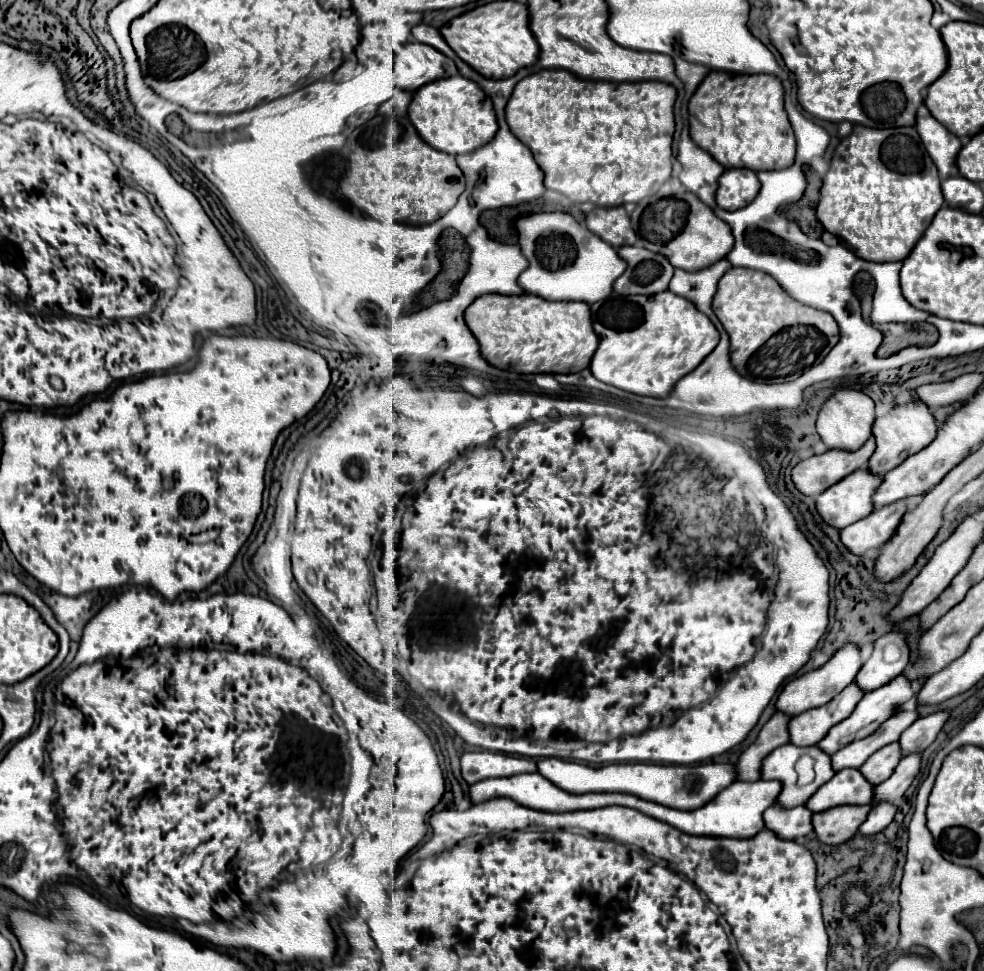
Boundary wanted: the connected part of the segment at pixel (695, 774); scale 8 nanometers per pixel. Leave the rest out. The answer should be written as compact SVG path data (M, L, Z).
M544 758L538 762L538 772L552 780L558 788L566 792L628 792L632 796L640 796L642 800L652 800L656 804L664 804L676 810L696 810L708 804L718 792L722 792L728 784L736 782L736 766L734 764L694 764L694 766L662 766L662 764L608 764L608 766L586 766L578 762L566 762L560 758Z

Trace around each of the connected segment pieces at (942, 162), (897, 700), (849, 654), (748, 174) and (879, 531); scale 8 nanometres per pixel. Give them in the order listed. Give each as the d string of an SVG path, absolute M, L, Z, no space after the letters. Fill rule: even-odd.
M921 105L916 114L915 128L920 134L920 140L930 154L932 162L936 164L940 178L946 180L950 176L958 174L956 156L962 148L962 142L958 136L948 132L938 120L930 114L925 105Z
M904 674L896 676L892 682L880 686L880 688L876 688L876 690L872 690L872 692L866 692L864 698L858 702L856 710L854 710L846 720L842 720L840 724L836 724L836 726L828 732L828 736L822 740L820 748L832 756L832 754L836 754L840 748L848 746L850 742L860 740L860 738L866 738L866 736L872 734L884 720L888 720L890 716L894 716L900 706L904 706L908 700L912 700L914 694L916 694L916 690L914 690L912 682L910 682Z
M844 644L822 668L806 672L794 680L790 680L784 690L780 692L778 700L776 700L776 708L788 716L796 716L802 714L808 708L818 708L828 704L834 696L838 696L838 692L842 692L848 684L854 682L858 670L862 666L862 658L860 658L860 648L856 644Z
M732 168L720 176L716 204L724 210L740 210L748 206L760 192L760 180L754 170Z
M924 494L908 500L898 500L896 504L888 504L884 508L874 510L870 516L850 524L840 532L842 544L852 554L858 554L858 556L866 554L868 550L880 550L896 534L908 508L918 504L922 498Z

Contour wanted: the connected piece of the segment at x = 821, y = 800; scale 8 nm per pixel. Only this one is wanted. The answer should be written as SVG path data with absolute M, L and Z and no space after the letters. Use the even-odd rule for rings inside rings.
M846 768L836 772L828 784L818 788L806 806L812 808L812 812L822 812L842 804L872 804L874 788L876 786L868 782L860 770Z

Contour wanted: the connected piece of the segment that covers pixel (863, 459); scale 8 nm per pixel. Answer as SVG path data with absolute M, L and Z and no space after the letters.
M870 438L860 450L854 450L854 452L828 450L824 454L810 456L794 466L792 480L802 494L816 498L828 486L848 476L852 470L866 468L874 450L876 450L876 444L874 444L874 438Z

